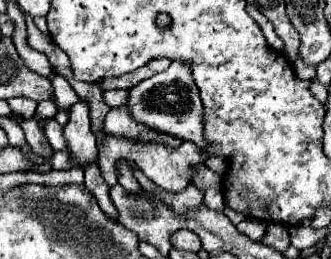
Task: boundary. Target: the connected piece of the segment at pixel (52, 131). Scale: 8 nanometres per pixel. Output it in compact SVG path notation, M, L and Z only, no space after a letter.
M53 118L47 120L47 124L45 124L45 136L47 136L47 140L49 140L49 144L51 144L53 150L63 150L65 148L63 128L59 126L57 120L53 120Z

